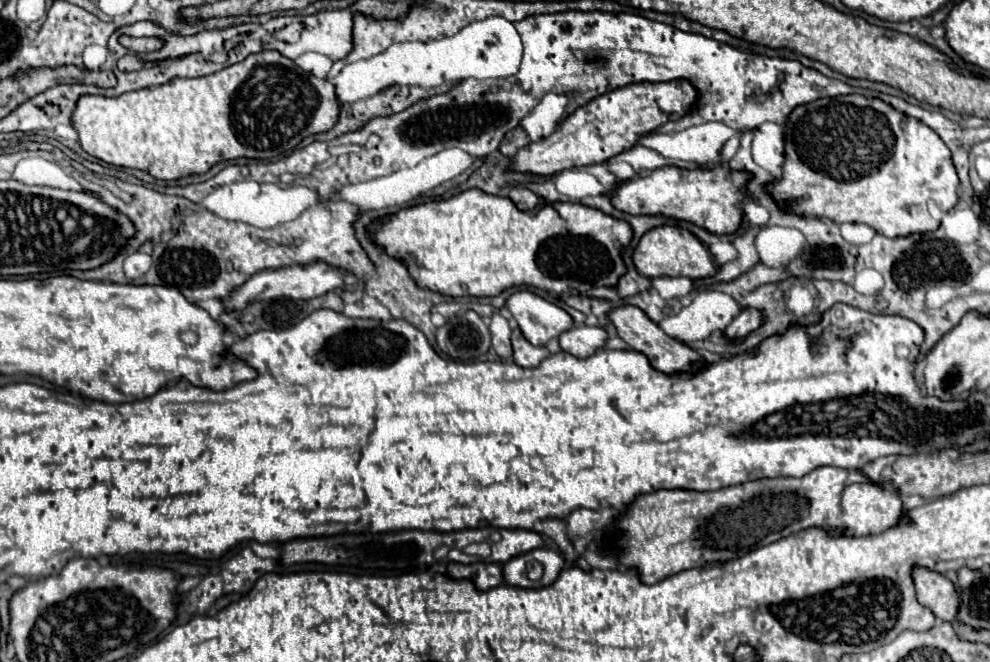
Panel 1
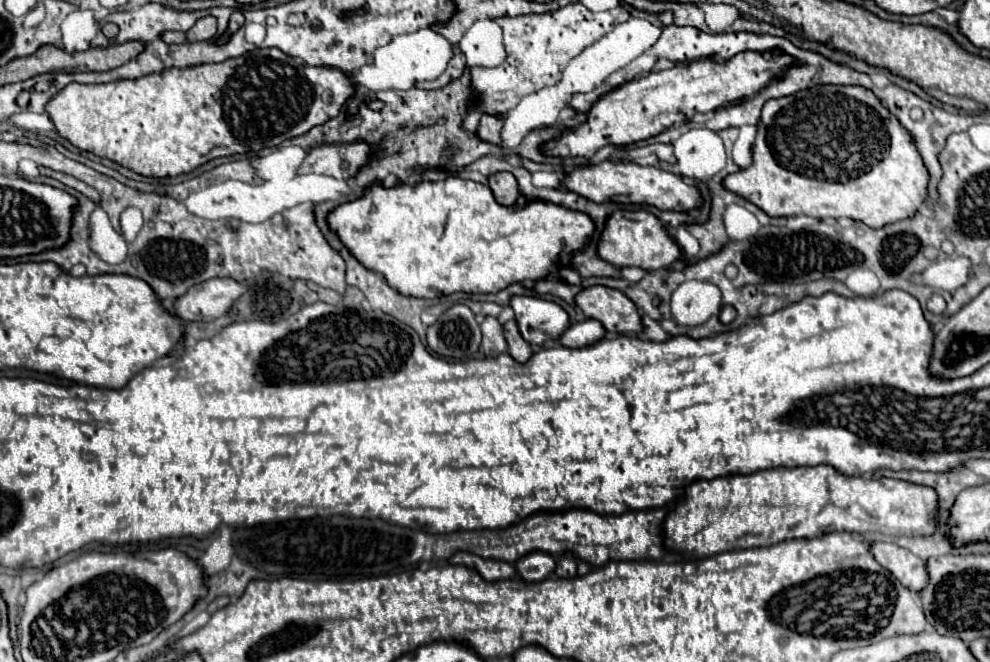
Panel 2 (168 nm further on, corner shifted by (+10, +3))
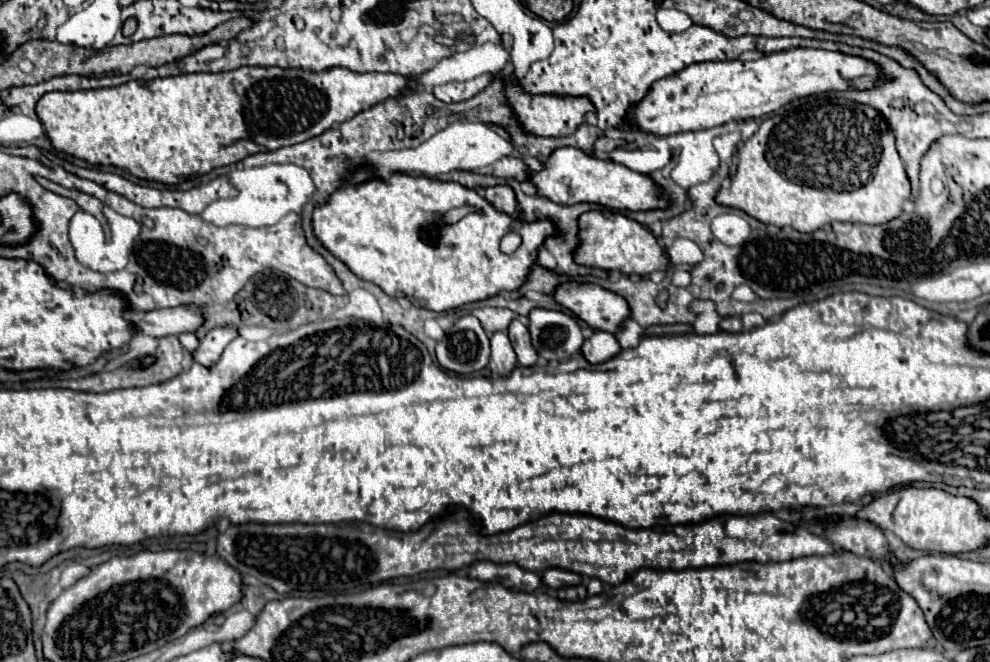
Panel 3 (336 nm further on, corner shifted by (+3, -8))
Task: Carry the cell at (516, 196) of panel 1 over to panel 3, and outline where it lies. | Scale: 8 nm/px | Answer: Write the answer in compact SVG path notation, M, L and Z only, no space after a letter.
M492 186L492 188L486 188L484 192L484 198L500 212L512 216L516 214L518 210L518 202L516 202L516 196L514 196L514 190L510 186Z

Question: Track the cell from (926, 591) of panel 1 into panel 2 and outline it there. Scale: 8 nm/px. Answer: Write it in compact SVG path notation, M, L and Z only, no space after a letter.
M875 541L871 547L873 557L893 573L901 585L905 585L913 593L921 593L929 581L929 573L925 569L925 561L913 555L909 549L903 549L895 543Z

